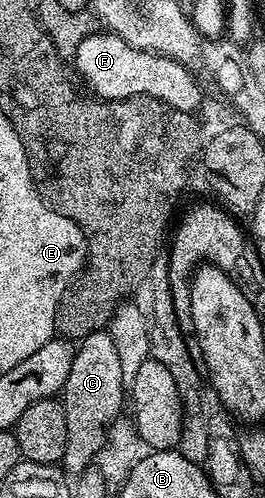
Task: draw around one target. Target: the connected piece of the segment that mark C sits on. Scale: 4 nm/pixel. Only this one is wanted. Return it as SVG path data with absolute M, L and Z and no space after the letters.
M106 329L94 330L78 343L69 376L61 391L61 401L67 433L61 466L68 475L78 476L96 461L102 446L106 444L110 426L125 410L120 357Z

